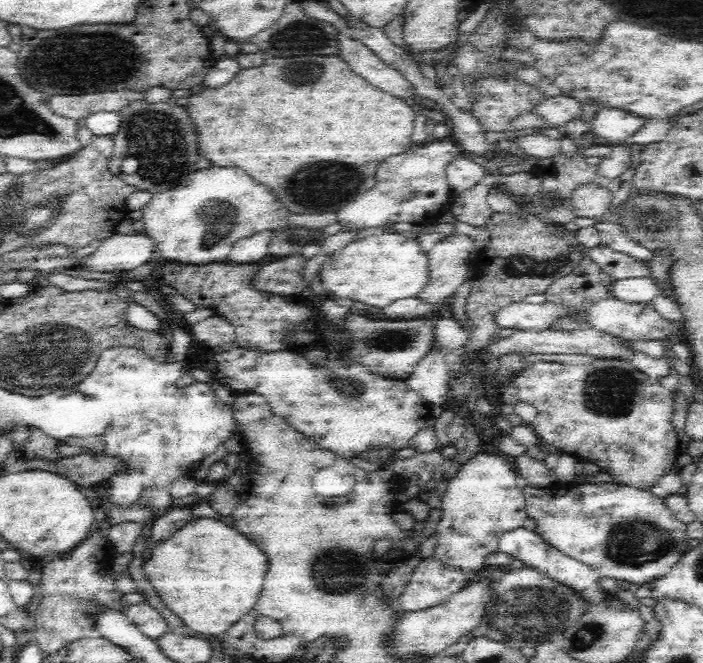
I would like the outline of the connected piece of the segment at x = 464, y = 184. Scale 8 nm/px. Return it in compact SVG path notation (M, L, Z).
M462 153L453 158L446 168L446 174L451 192L458 195L476 186L486 175L486 168L472 161L470 155Z

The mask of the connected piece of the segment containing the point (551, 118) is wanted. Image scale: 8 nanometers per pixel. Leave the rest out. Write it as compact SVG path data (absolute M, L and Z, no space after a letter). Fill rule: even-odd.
M564 95L546 97L537 104L533 113L540 116L548 127L562 129L566 122L580 119L582 104L575 98Z

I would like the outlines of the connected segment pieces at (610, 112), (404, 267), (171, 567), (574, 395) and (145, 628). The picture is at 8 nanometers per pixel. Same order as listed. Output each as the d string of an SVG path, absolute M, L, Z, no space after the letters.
M603 108L591 121L589 136L603 142L622 142L636 134L649 120L625 110Z
M400 234L362 238L359 236L350 246L327 257L319 272L326 295L333 299L350 298L380 309L405 298L416 299L429 279L427 253L419 247L416 238Z
M200 517L152 548L142 570L162 602L190 631L220 638L254 608L262 592L268 564L262 550L240 532L224 522Z
M536 358L502 389L501 414L513 425L524 425L524 420L514 413L514 405L518 402L532 404L538 415L528 425L544 442L574 457L586 458L592 464L598 464L620 484L650 491L658 478L673 468L681 454L679 438L671 423L674 398L675 394L662 387L658 379L637 370L628 358L602 358L587 365L560 364L546 358Z
M138 603L126 607L122 611L126 618L137 629L144 634L144 636L158 640L164 633L170 631L166 620L148 603Z

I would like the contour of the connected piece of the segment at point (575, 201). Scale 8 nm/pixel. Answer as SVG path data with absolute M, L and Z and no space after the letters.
M586 183L574 190L571 203L574 216L600 219L609 214L612 193L596 183Z

